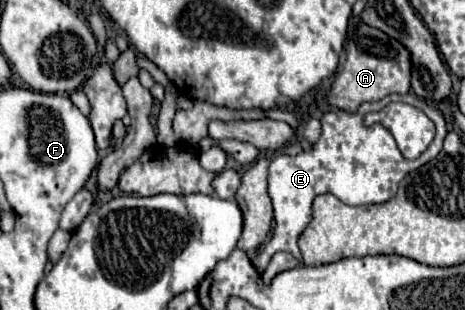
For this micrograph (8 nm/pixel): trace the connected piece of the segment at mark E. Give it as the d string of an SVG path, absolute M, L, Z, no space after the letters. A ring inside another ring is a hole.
M389 94L387 98L383 98L379 102L363 102L357 108L357 112L353 112L353 114L345 112L345 110L325 112L321 118L321 136L317 142L301 140L301 146L303 146L301 154L297 154L297 156L277 154L269 164L269 196L271 196L273 208L275 208L275 230L273 230L271 240L259 250L259 254L253 262L257 272L263 274L265 266L269 264L273 254L281 252L281 250L291 252L295 258L299 258L299 262L303 266L301 252L297 248L297 238L301 236L301 232L305 230L305 226L311 220L311 202L315 196L329 192L351 206L387 202L397 194L399 182L411 170L417 170L419 166L433 160L441 152L445 134L447 134L447 124L445 124L443 112L437 110L435 106L427 104L423 98L417 98L415 94L403 94L403 96ZM397 100L411 104L415 108L421 108L437 126L435 140L425 150L425 154L421 154L417 160L403 158L403 154L399 152L399 148L395 144L395 138L381 124L373 124L369 128L363 126L363 116L367 112L379 112L389 102L397 102Z

